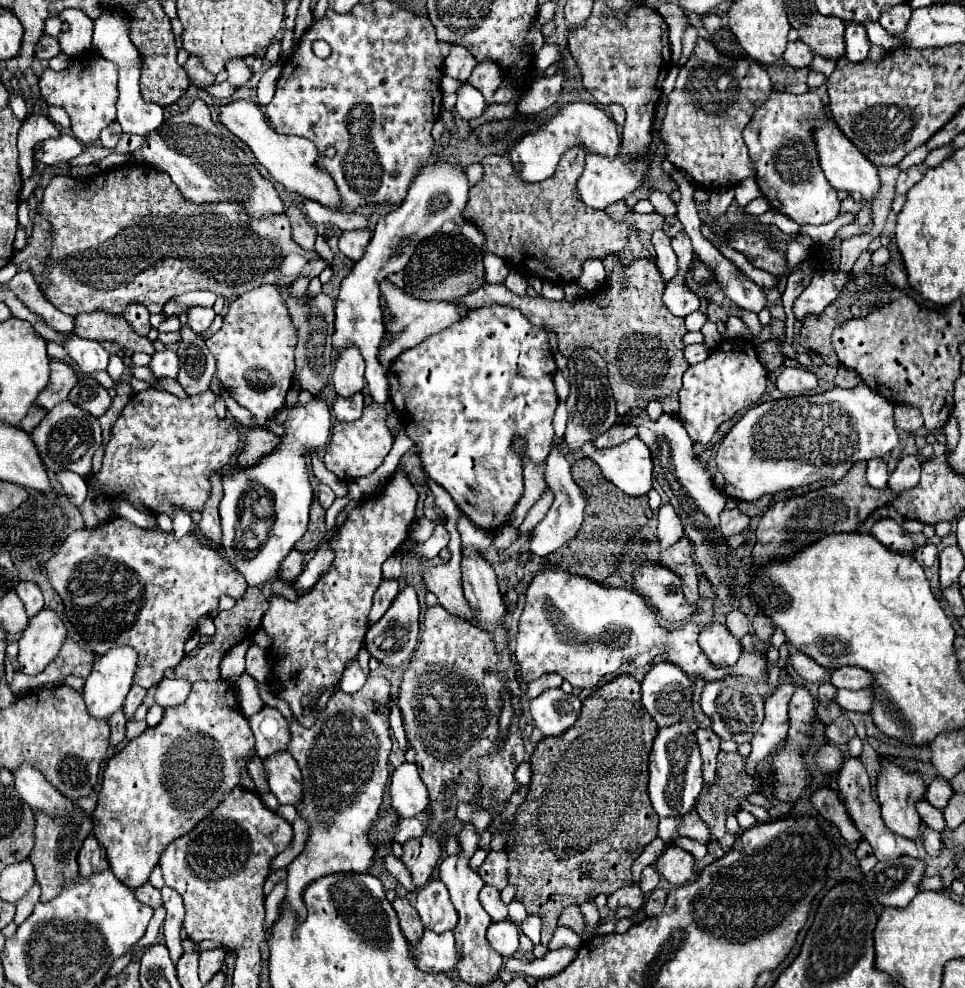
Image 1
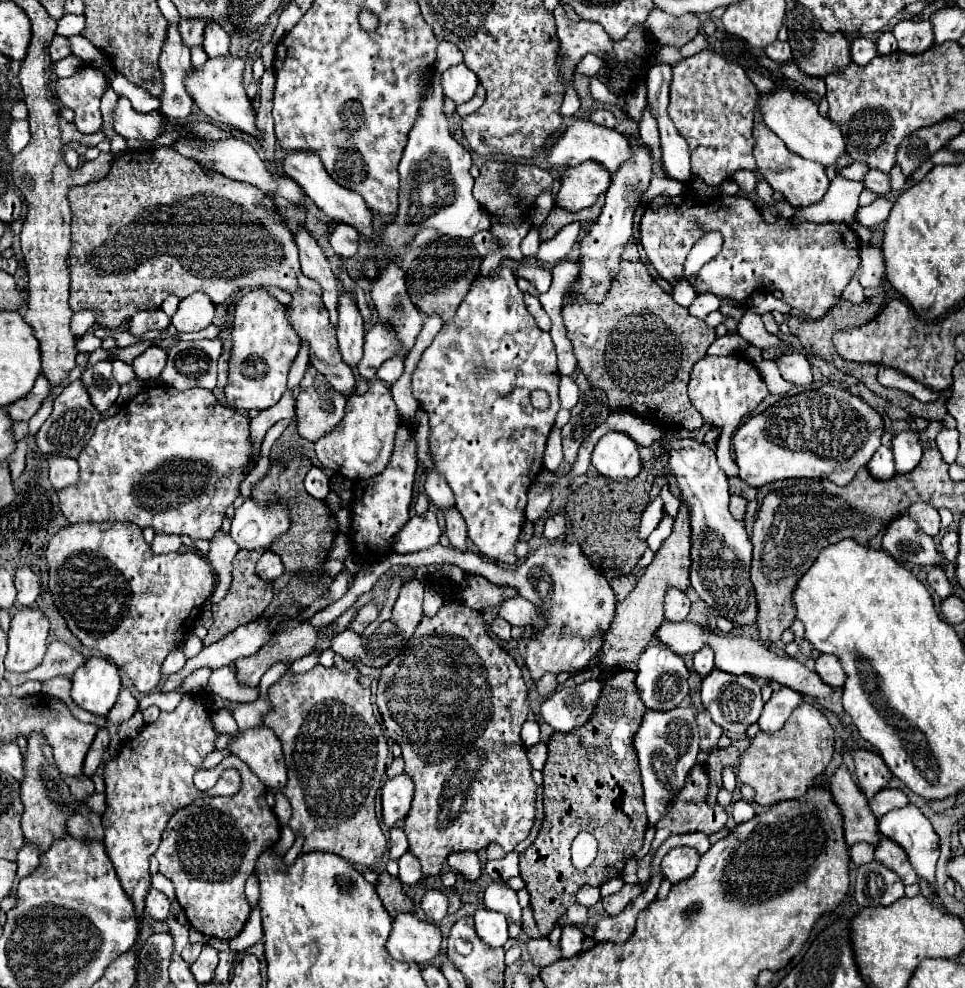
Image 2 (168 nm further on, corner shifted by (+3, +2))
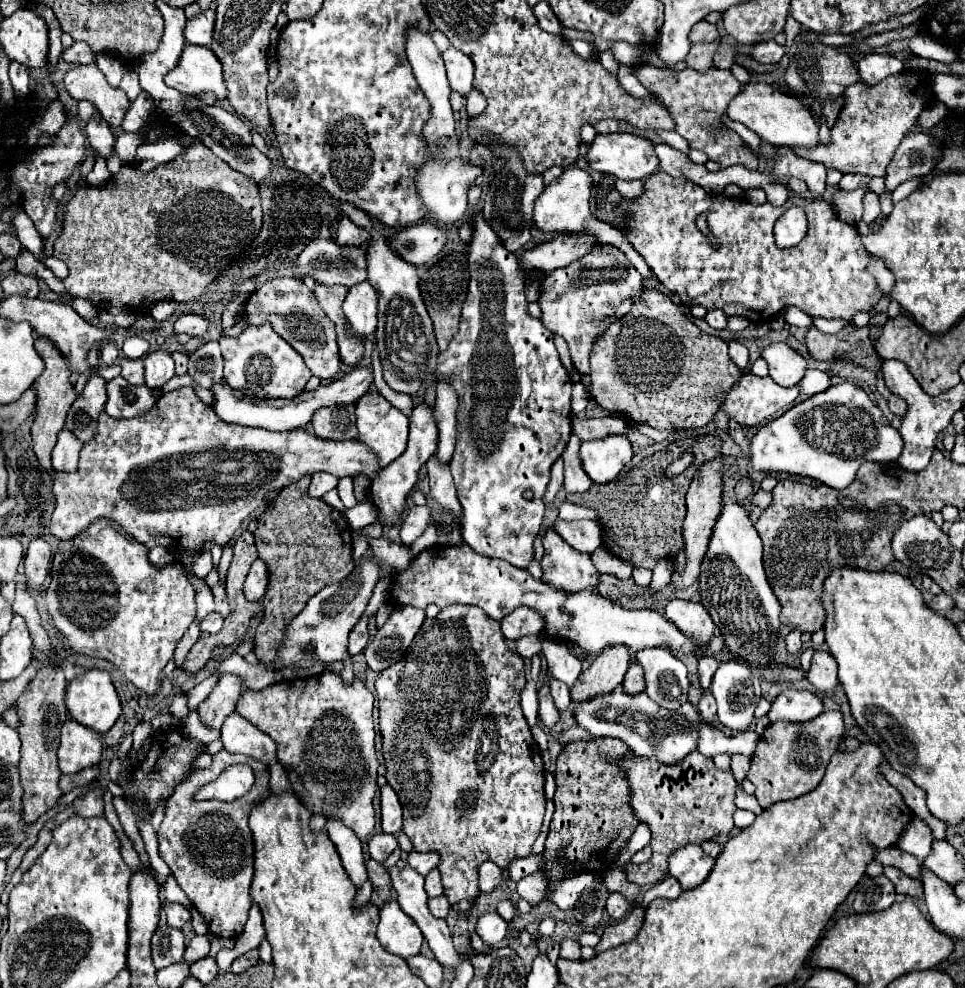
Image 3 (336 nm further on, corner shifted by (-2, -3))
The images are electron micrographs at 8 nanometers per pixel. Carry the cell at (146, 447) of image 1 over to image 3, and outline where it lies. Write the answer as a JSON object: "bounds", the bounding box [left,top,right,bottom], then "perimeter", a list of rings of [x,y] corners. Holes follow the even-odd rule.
{"bounds":[51,387,381,553],"perimeter":[[[191,387],[163,393],[159,405],[161,411],[155,407],[147,415],[135,419],[115,419],[107,413],[99,415],[97,433],[85,443],[79,457],[79,469],[75,473],[55,473],[53,495],[57,505],[51,515],[51,535],[57,539],[73,539],[95,519],[111,519],[147,549],[163,545],[169,549],[183,547],[199,553],[209,551],[213,545],[225,547],[245,517],[255,513],[269,497],[275,497],[283,487],[299,481],[303,475],[327,471],[335,477],[365,475],[375,479],[381,471],[373,449],[357,441],[327,441],[305,429],[273,433],[259,427],[223,423]],[[133,471],[137,471],[137,483],[129,483]]]}

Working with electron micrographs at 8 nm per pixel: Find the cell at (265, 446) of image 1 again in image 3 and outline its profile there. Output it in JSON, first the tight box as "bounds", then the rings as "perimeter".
{"bounds":[255,475,353,663],"perimeter":[[[305,475],[297,483],[281,489],[279,497],[275,499],[275,511],[269,511],[267,519],[263,519],[255,531],[259,559],[269,569],[269,585],[261,599],[263,621],[255,633],[255,653],[261,663],[271,663],[277,659],[277,649],[283,643],[287,625],[295,615],[299,615],[299,611],[303,611],[307,601],[325,585],[347,577],[353,569],[353,539],[349,535],[349,523],[343,513],[337,513],[333,521],[333,509],[321,499],[309,497],[309,481],[311,477]]]}

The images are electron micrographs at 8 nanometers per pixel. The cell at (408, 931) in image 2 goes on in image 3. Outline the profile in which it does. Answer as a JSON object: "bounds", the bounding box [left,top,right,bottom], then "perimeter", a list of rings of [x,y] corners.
{"bounds":[377,901,423,959],"perimeter":[[[389,901],[379,909],[377,939],[385,951],[403,959],[417,955],[423,943],[421,929],[409,915],[401,911],[397,901]]]}

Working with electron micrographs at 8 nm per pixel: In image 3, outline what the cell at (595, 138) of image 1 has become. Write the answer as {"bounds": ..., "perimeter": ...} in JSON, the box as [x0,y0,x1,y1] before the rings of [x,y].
{"bounds":[587,133,657,179],"perimeter":[[[611,133],[611,135],[597,135],[595,141],[589,145],[587,163],[591,169],[613,175],[617,179],[645,179],[657,171],[657,155],[653,141],[633,135],[633,133]]]}

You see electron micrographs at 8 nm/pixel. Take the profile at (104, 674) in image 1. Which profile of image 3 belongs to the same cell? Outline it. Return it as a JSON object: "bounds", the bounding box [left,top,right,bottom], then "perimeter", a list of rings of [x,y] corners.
{"bounds":[65,669,121,735],"perimeter":[[[95,669],[83,673],[81,677],[73,679],[67,685],[67,689],[65,689],[65,707],[67,707],[67,713],[73,721],[93,729],[99,735],[107,733],[121,715],[121,701],[117,697],[117,691],[113,687],[113,681],[111,681],[109,673],[95,671]]]}

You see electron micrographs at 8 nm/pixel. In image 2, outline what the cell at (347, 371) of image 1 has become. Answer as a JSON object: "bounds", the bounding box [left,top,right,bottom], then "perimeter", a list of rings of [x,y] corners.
{"bounds":[336,294,364,370],"perimeter":[[[342,294],[338,302],[338,326],[336,326],[338,348],[342,360],[354,370],[362,358],[364,344],[364,320],[352,294]]]}

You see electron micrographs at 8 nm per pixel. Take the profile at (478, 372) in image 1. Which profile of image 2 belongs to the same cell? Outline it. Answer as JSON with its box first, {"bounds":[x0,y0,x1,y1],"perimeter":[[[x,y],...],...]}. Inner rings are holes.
{"bounds":[412,266,560,562],"perimeter":[[[506,266],[496,268],[490,278],[474,282],[454,320],[442,326],[412,374],[412,396],[430,418],[428,440],[434,466],[456,496],[456,508],[468,526],[468,538],[484,556],[496,562],[516,562],[514,544],[524,522],[526,490],[542,470],[542,450],[560,410],[558,380],[560,374],[550,334],[540,330],[528,314],[522,290],[516,286],[516,276]],[[534,390],[548,392],[548,410],[532,408],[530,392]]]}

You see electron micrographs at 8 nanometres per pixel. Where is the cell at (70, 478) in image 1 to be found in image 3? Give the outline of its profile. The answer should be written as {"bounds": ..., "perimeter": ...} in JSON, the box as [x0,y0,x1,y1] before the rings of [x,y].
{"bounds":[53,429,83,471],"perimeter":[[[61,429],[57,435],[57,445],[53,449],[55,471],[75,471],[81,449],[83,449],[83,443],[75,435],[71,435],[71,431]]]}

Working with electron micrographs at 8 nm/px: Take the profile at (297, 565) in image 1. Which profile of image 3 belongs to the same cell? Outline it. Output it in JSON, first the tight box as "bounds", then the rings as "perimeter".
{"bounds":[243,559,267,601],"perimeter":[[[257,559],[251,565],[251,571],[249,571],[247,579],[245,579],[243,593],[247,595],[249,601],[261,601],[265,589],[267,589],[267,567],[263,567],[263,563]]]}

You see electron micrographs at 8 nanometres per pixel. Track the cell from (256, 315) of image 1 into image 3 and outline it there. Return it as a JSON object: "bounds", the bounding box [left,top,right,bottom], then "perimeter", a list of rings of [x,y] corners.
{"bounds":[219,325,311,399],"perimeter":[[[251,325],[239,337],[221,337],[219,343],[225,361],[225,381],[235,389],[247,391],[247,395],[255,395],[259,399],[291,399],[303,393],[311,379],[311,371],[303,357],[267,325]]]}

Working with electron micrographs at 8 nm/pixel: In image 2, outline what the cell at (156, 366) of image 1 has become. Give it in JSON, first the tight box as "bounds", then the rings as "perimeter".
{"bounds":[132,346,166,380],"perimeter":[[[150,346],[146,352],[142,352],[138,358],[134,358],[132,366],[140,380],[154,380],[160,376],[160,372],[166,366],[166,350],[160,346]]]}

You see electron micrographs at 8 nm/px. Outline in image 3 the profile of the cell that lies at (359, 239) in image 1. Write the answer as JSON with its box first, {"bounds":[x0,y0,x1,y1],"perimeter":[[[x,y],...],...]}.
{"bounds":[337,217,369,245],"perimeter":[[[343,217],[339,221],[339,229],[337,229],[337,241],[343,245],[363,245],[369,239],[369,231],[355,225],[349,217]]]}

